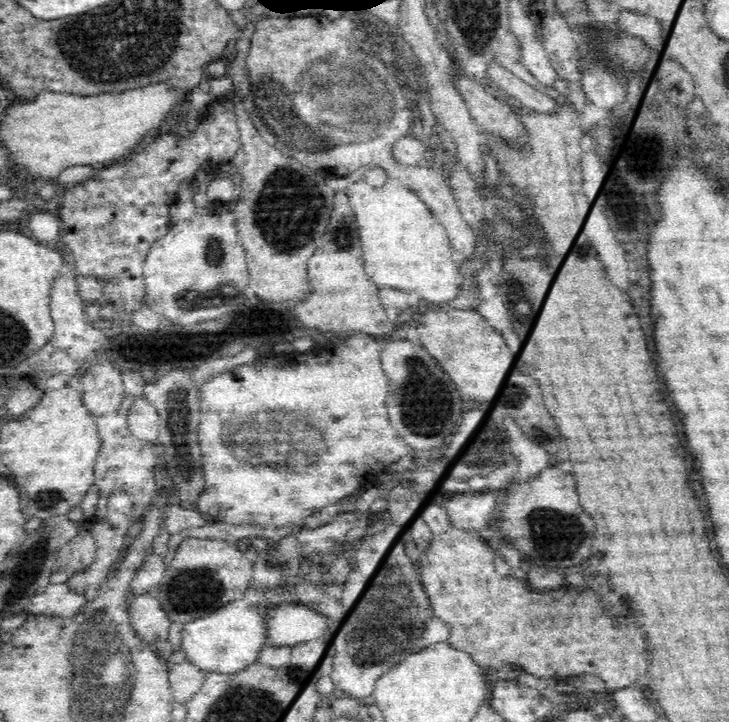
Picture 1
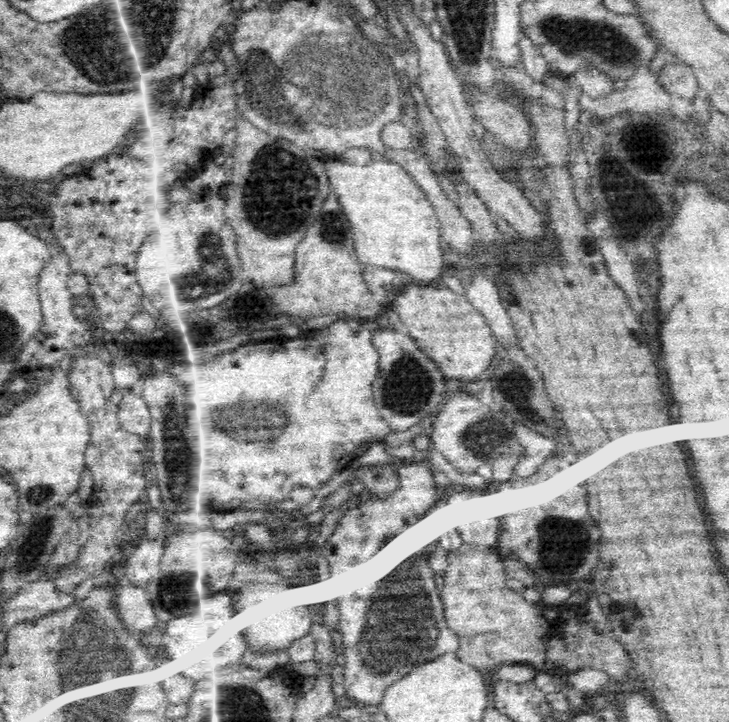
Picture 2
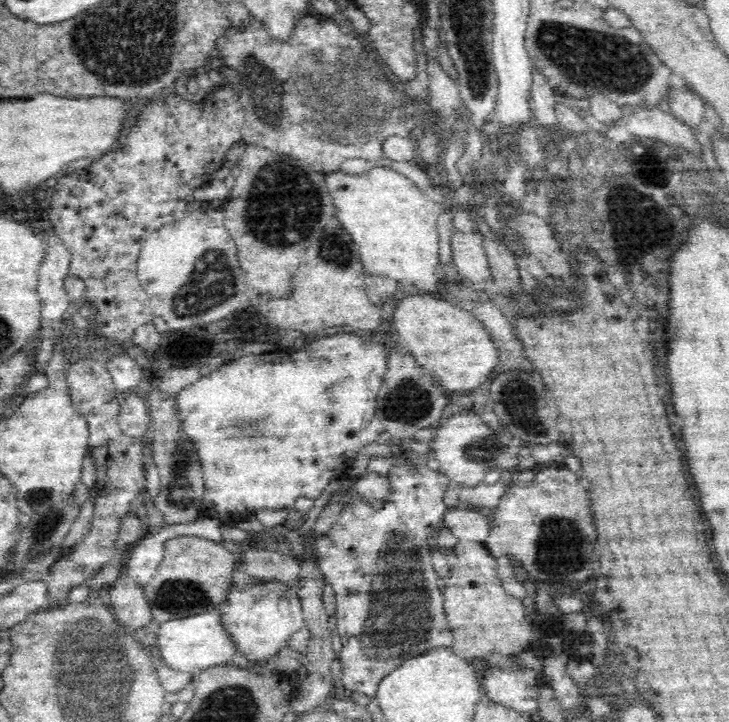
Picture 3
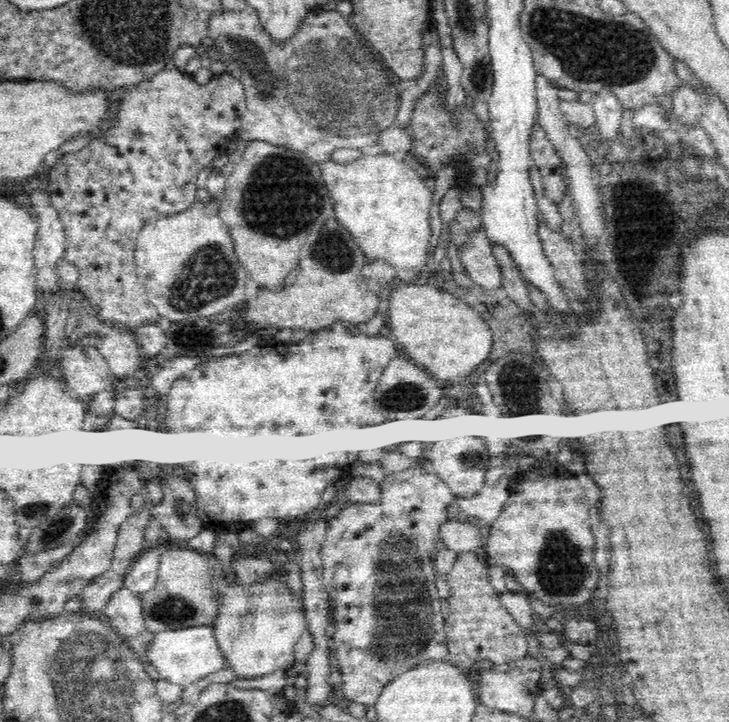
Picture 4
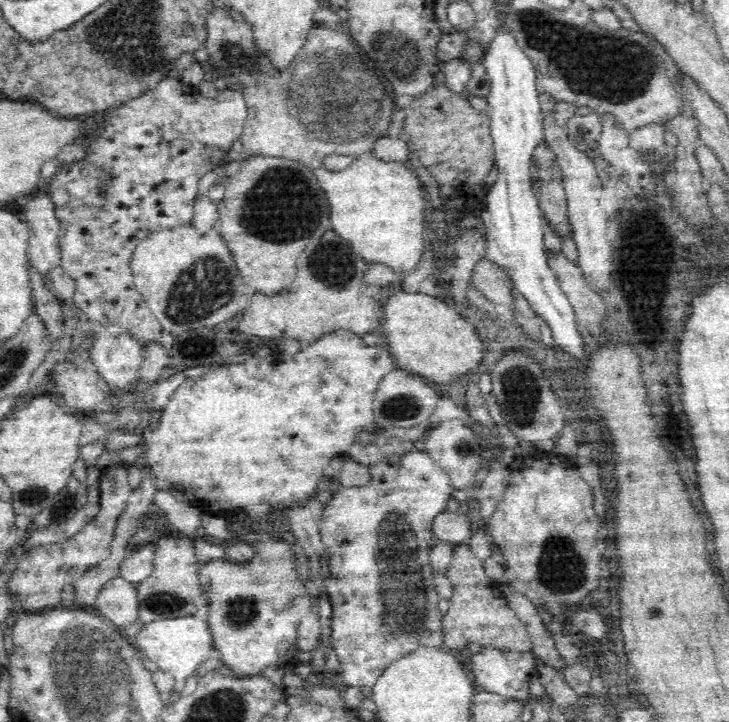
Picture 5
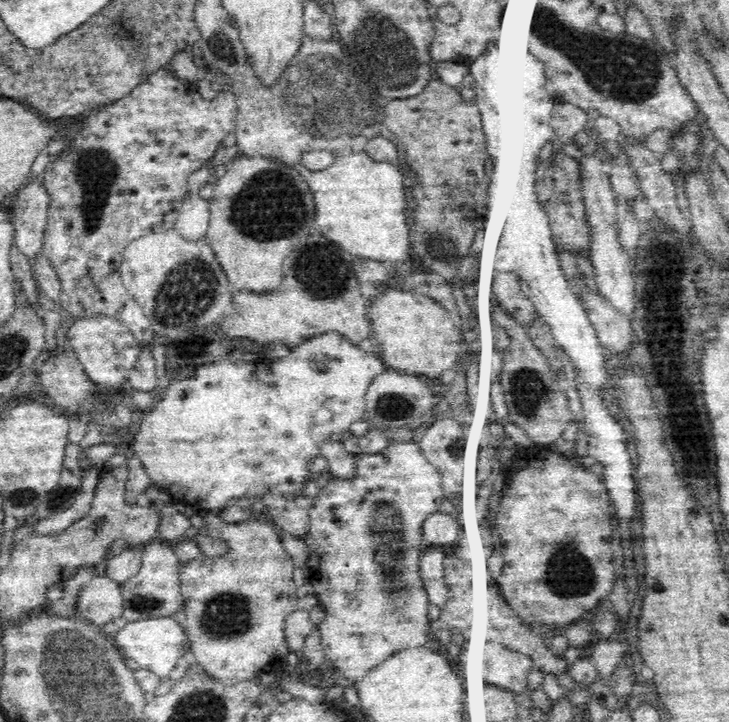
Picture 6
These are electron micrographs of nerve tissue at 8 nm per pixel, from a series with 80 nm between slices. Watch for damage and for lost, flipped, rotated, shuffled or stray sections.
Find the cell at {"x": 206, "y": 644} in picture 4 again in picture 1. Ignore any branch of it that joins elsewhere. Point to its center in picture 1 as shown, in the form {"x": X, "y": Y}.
{"x": 226, "y": 642}

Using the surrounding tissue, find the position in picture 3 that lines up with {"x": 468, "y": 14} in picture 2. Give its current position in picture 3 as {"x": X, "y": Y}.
{"x": 471, "y": 25}

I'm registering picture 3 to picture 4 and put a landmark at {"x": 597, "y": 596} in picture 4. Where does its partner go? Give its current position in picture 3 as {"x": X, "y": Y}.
{"x": 597, "y": 586}

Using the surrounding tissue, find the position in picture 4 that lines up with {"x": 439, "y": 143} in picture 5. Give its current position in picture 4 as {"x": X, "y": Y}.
{"x": 439, "y": 135}

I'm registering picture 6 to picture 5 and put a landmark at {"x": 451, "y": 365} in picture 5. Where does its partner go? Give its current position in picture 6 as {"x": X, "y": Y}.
{"x": 448, "y": 365}

